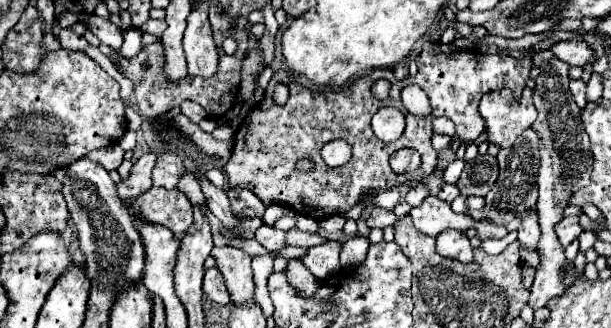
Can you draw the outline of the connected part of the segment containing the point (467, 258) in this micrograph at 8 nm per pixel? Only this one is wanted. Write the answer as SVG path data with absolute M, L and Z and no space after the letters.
M444 231L438 235L436 239L436 251L442 255L442 257L448 257L448 259L458 259L462 263L472 263L474 261L474 253L472 253L472 245L470 245L470 239L460 233L460 231Z

